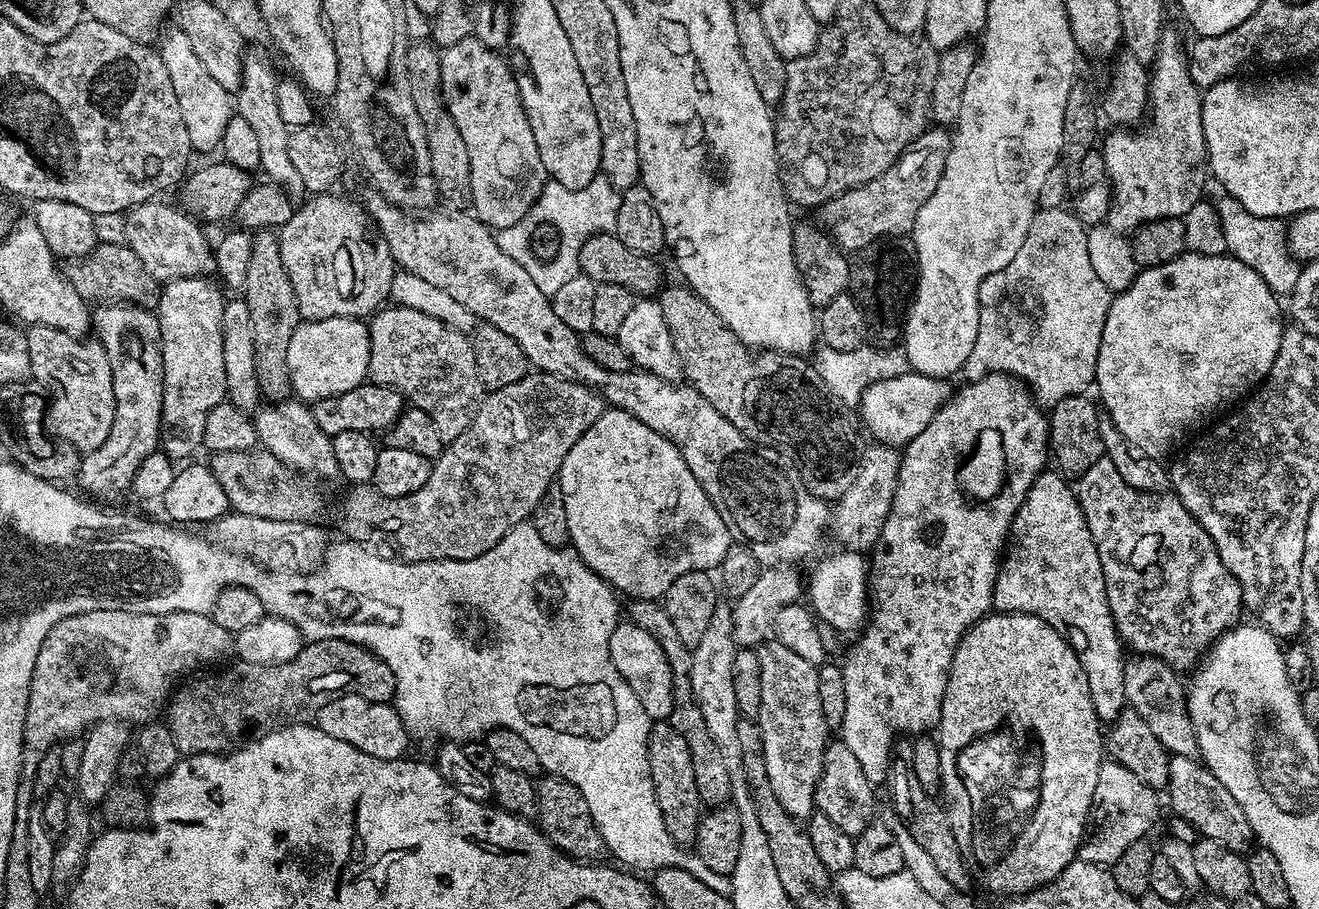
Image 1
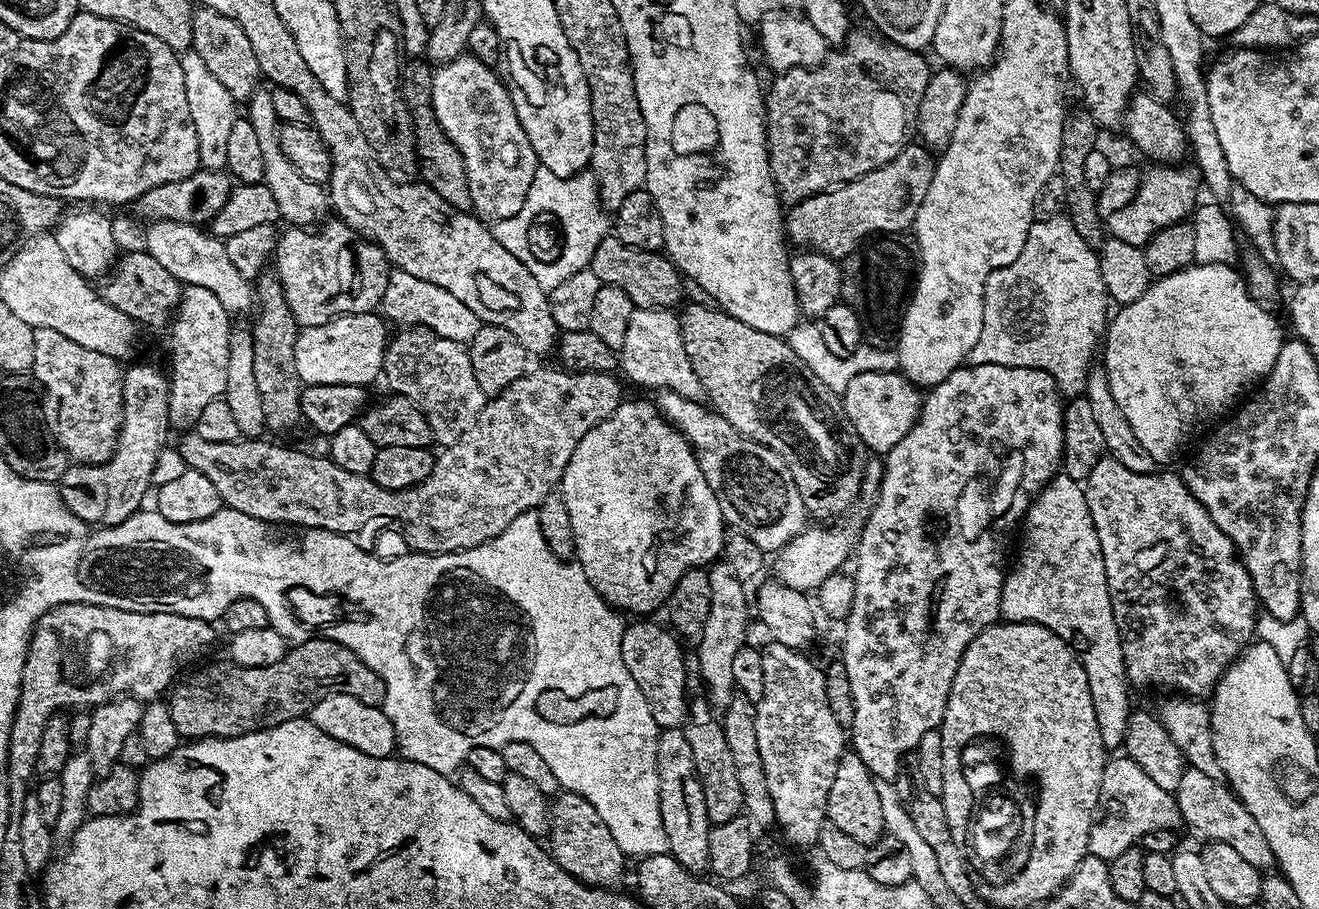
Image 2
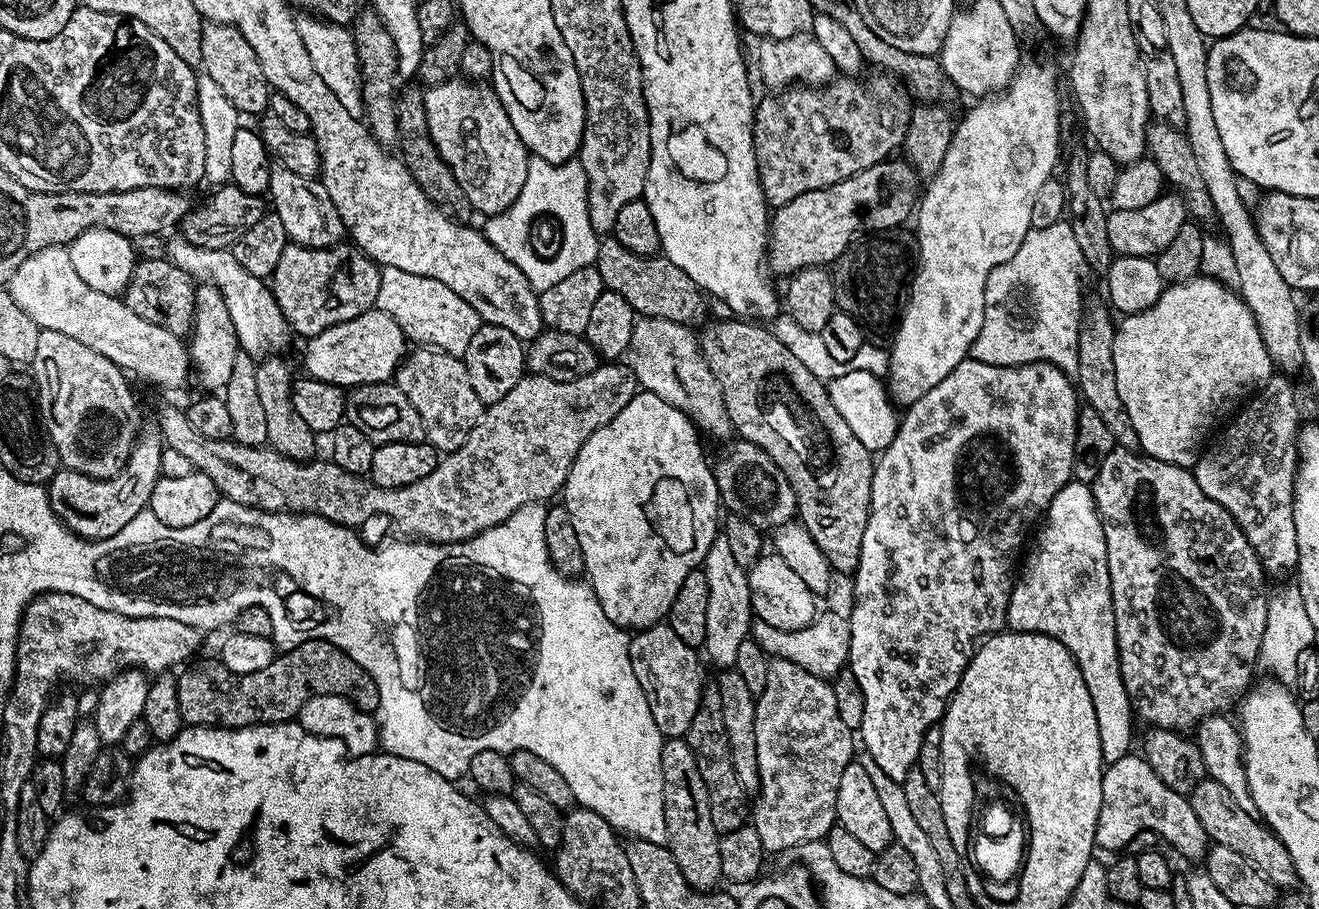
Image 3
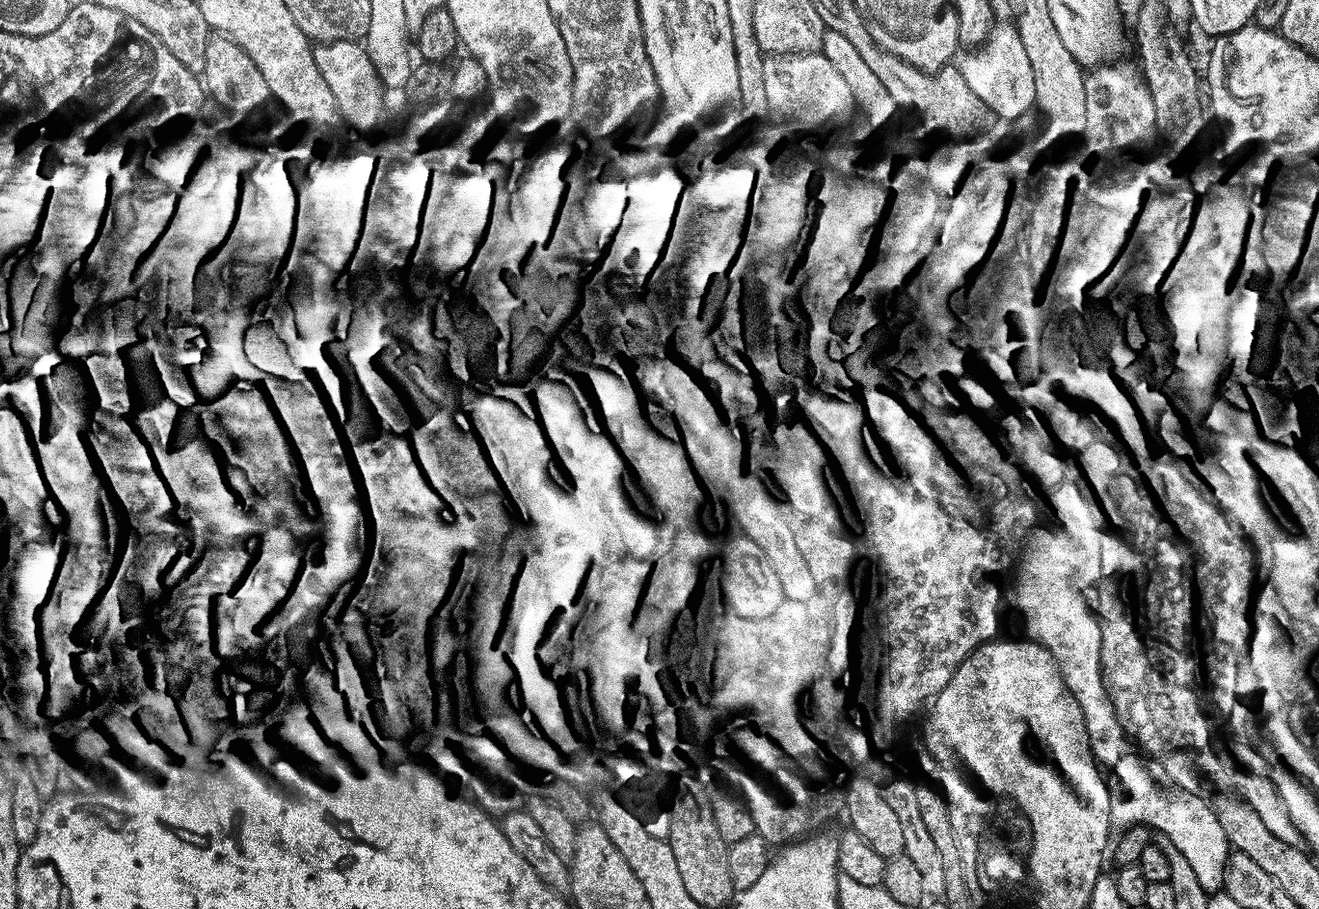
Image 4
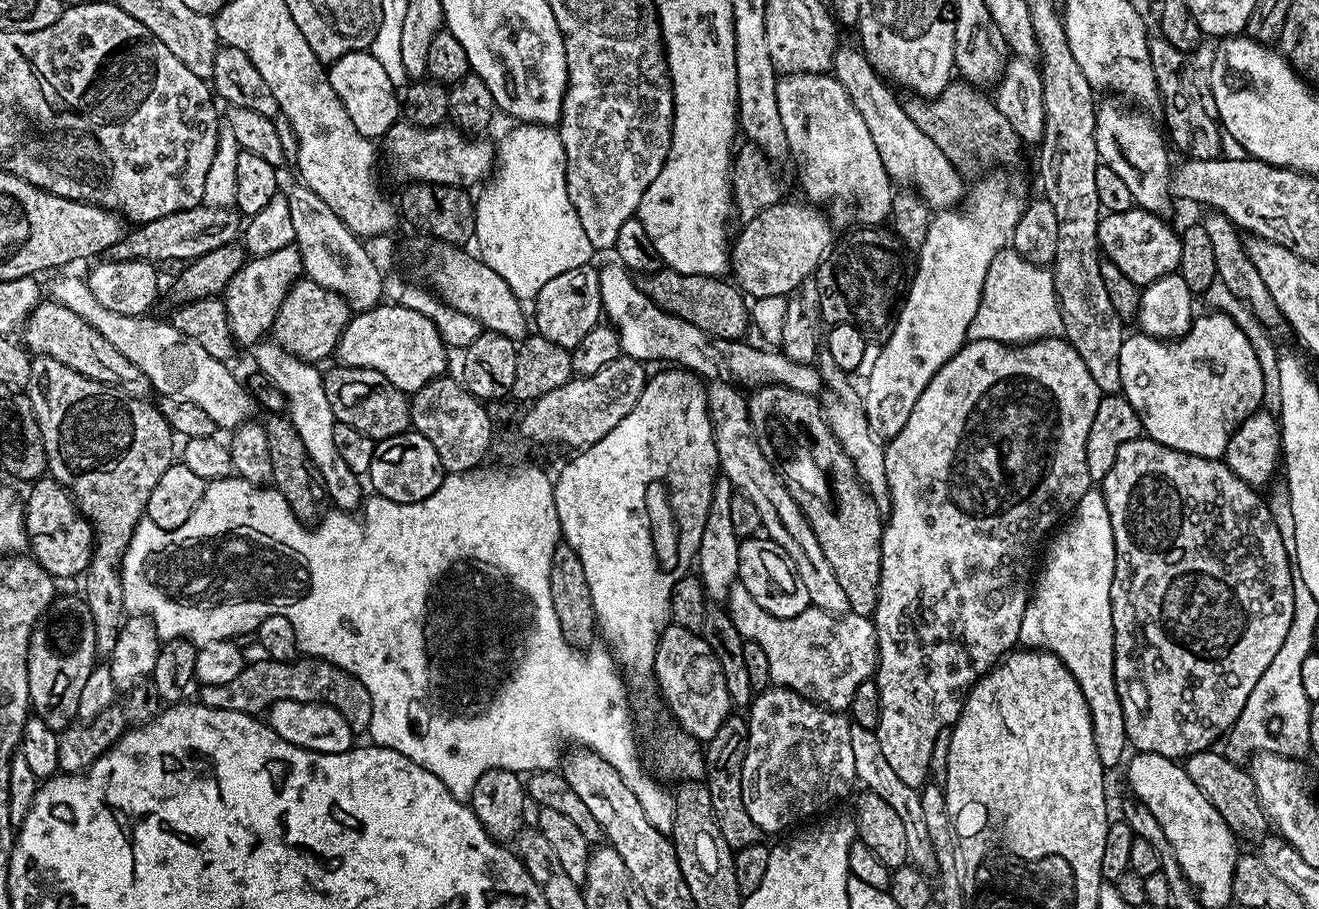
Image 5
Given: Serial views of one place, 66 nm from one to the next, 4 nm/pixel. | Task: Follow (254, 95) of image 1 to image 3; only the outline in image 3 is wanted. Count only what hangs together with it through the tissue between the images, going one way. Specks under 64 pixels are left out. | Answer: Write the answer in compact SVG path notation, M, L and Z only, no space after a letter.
M273 167L267 195L272 196L274 214L282 218L289 241L307 248L331 248L345 239L346 229L326 186L319 179L302 174L290 174L290 170Z

